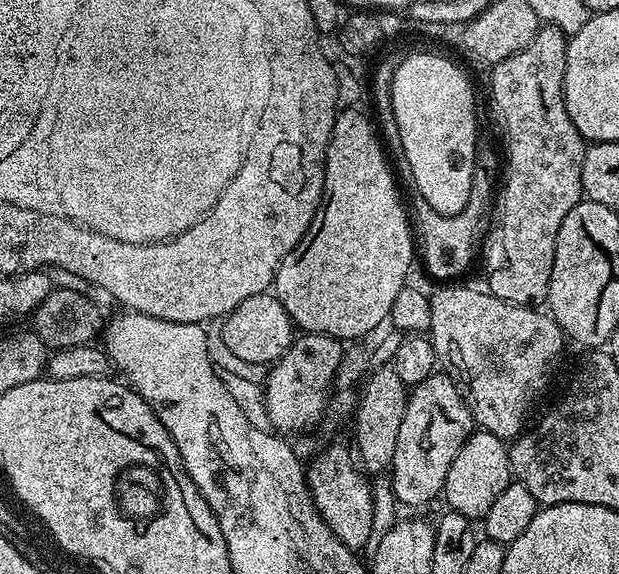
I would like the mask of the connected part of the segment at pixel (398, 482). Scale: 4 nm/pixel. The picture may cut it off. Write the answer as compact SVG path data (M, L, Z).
M437 372L428 381L411 387L406 404L406 413L402 415L402 424L398 427L398 445L394 448L394 460L390 467L392 491L397 503L404 506L424 506L431 498L441 497L446 472L458 456L458 448L474 433L472 410L468 406L461 387L451 377Z

